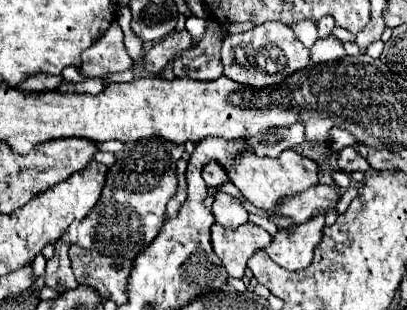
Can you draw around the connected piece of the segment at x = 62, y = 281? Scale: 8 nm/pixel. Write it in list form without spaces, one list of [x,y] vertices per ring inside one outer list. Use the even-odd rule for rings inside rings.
[[[146,138],[128,142],[126,148],[118,154],[118,160],[110,166],[104,192],[94,206],[94,210],[80,222],[72,222],[64,236],[54,244],[54,258],[48,260],[44,284],[56,292],[76,289],[76,281],[68,255],[68,244],[80,244],[86,250],[100,252],[104,256],[126,256],[136,258],[160,232],[164,224],[164,210],[168,200],[176,194],[178,176],[176,162],[182,158],[184,148],[180,144],[168,142],[164,138]],[[138,170],[138,186],[136,172]]]

